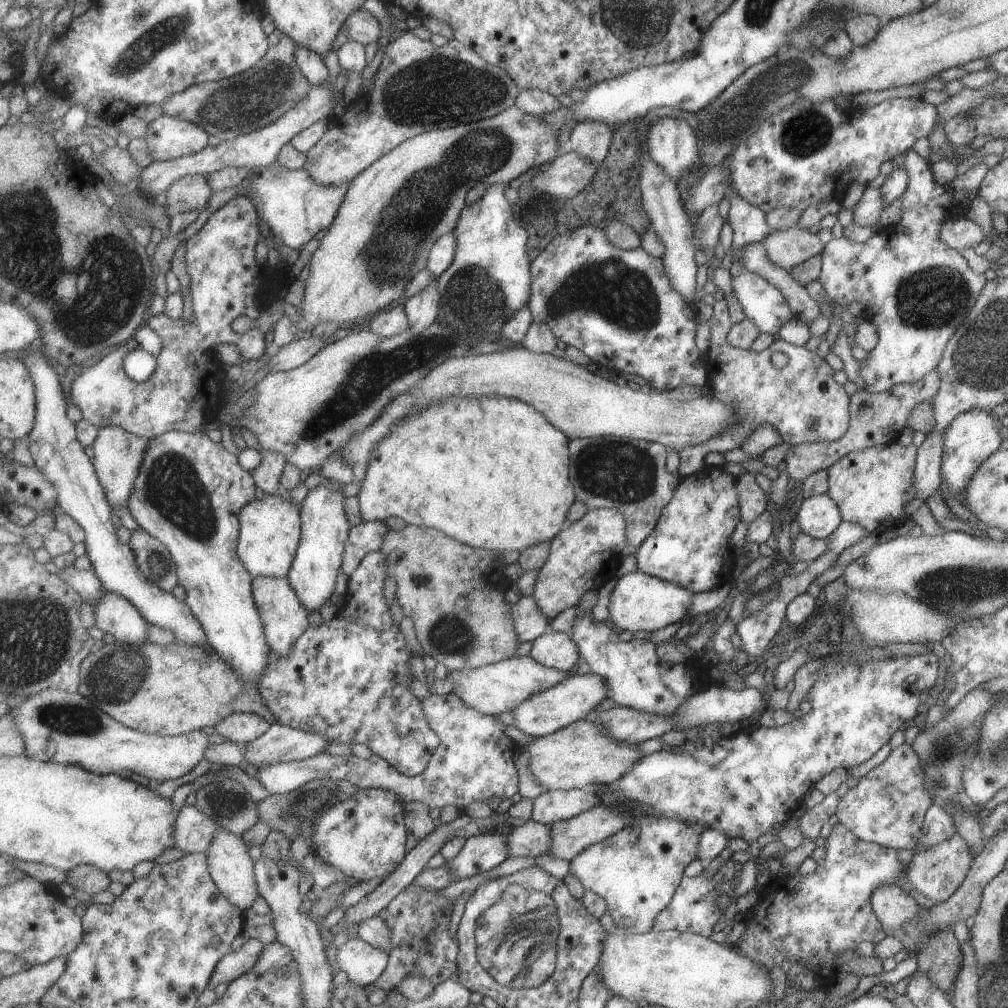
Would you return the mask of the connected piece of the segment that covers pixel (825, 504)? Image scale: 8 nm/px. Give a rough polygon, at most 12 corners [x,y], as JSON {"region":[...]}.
{"region":[[828,493],[804,499],[801,532],[826,539],[843,521]]}

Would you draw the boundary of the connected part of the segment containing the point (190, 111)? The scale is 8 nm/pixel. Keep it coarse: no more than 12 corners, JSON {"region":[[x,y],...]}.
{"region":[[280,31],[258,66],[191,86],[166,113],[223,141],[276,124],[314,87]]}

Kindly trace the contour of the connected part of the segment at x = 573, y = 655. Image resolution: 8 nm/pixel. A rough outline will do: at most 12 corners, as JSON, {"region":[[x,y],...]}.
{"region":[[551,632],[531,655],[550,668],[575,672],[584,660],[574,637]]}

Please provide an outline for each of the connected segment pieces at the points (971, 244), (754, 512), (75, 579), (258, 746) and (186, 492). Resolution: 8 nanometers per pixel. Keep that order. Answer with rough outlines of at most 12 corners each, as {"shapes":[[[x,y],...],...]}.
{"shapes":[[[968,218],[946,219],[940,237],[949,247],[974,248],[986,238]],[[754,474],[737,478],[741,520],[750,524],[768,508]],[[94,567],[60,570],[93,607],[104,596],[106,585]],[[276,723],[242,749],[261,769],[328,748],[324,734]],[[207,433],[152,439],[128,507],[170,547],[211,644],[273,648],[239,555],[255,471]]]}

